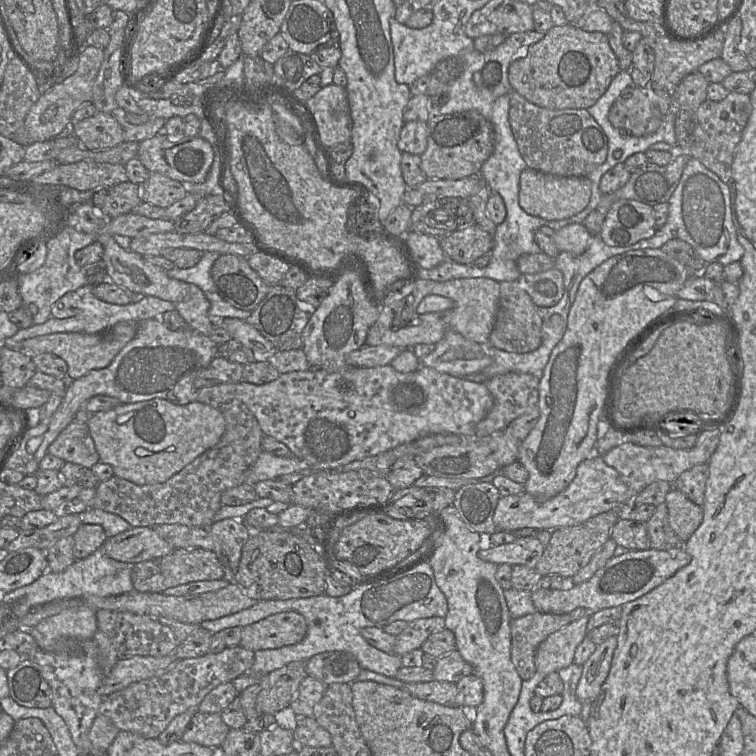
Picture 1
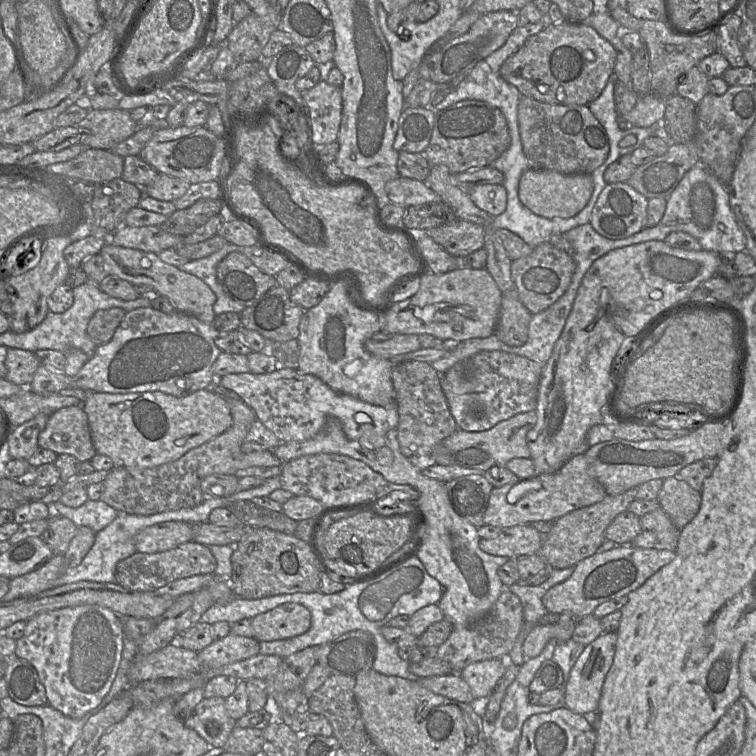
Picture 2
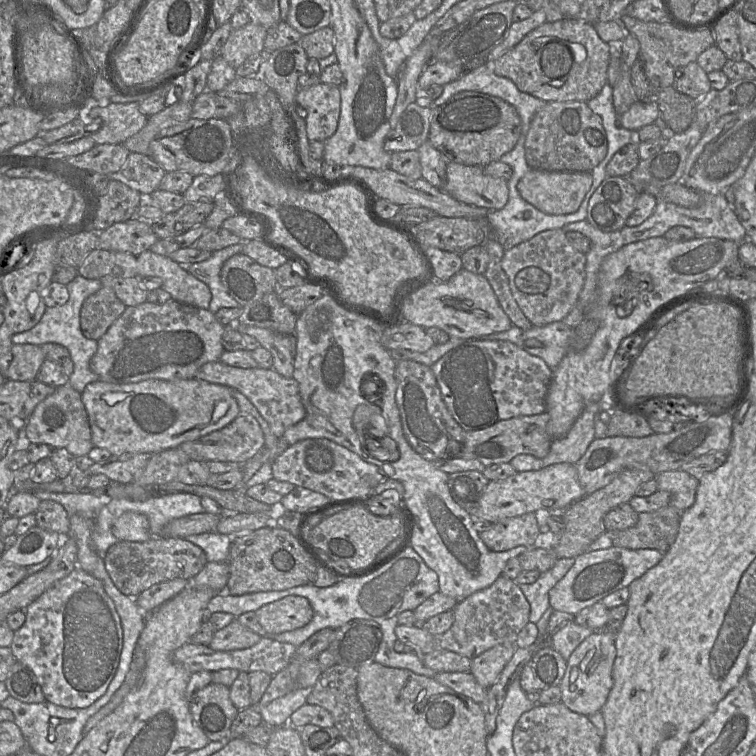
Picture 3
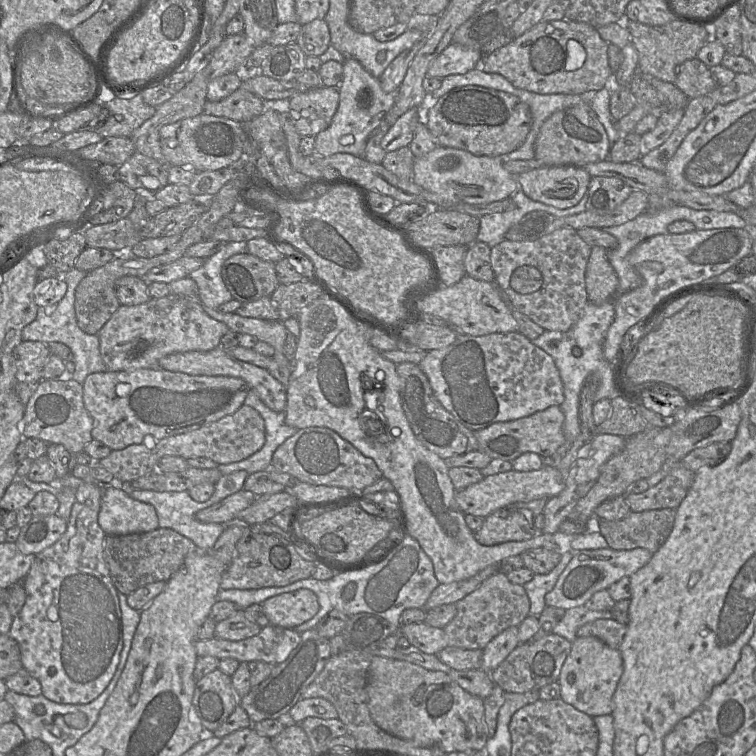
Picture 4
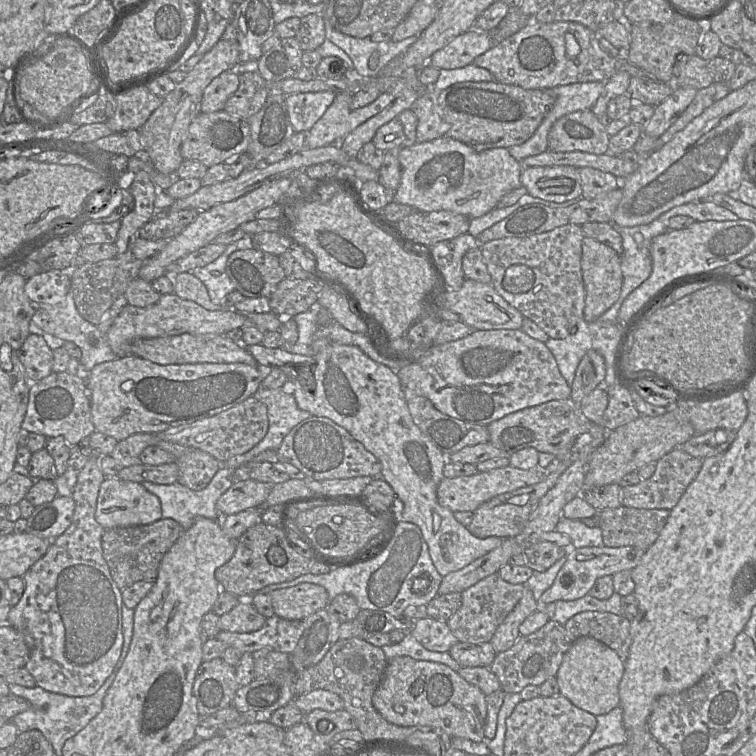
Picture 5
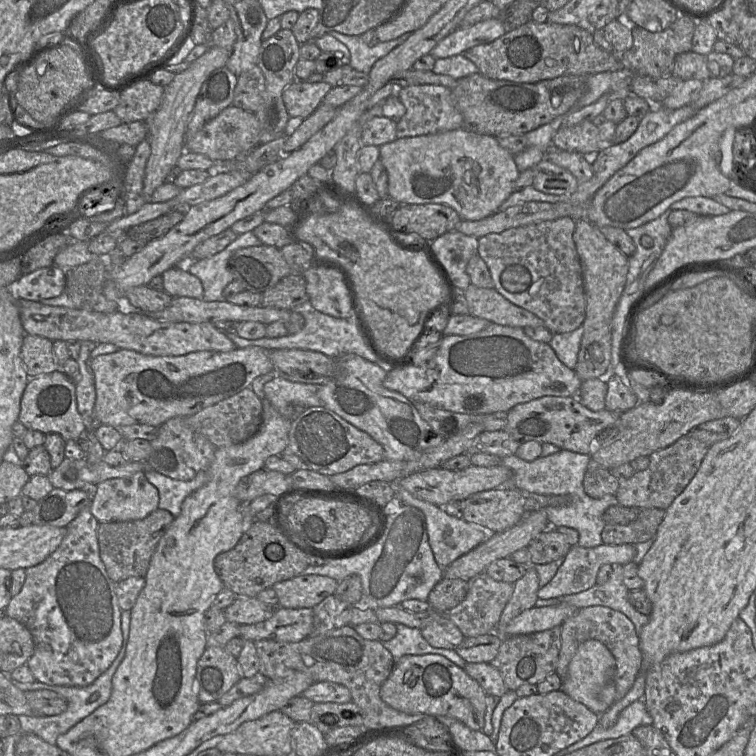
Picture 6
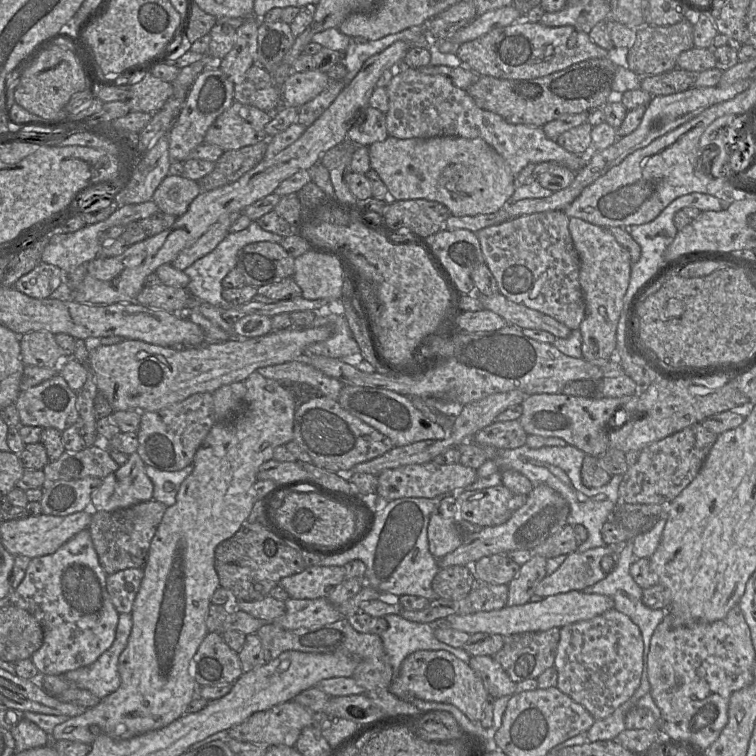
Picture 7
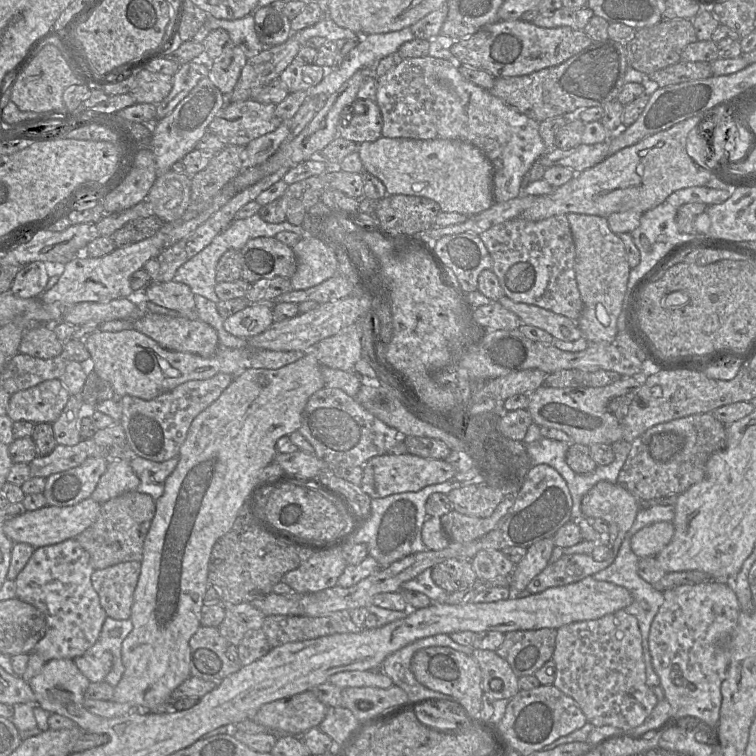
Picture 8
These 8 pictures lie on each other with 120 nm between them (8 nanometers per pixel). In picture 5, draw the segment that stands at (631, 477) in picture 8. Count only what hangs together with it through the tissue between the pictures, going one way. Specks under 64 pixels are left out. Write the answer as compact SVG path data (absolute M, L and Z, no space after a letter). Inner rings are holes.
M676 447L656 462L655 472L650 478L641 480L636 485L621 488L622 505L638 509L671 510L698 475L702 463L703 459L696 458L680 447Z

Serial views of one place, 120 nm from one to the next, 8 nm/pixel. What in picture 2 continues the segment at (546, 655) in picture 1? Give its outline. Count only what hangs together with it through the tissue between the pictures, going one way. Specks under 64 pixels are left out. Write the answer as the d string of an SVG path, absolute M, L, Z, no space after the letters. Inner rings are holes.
M536 624L523 643L523 655L525 660L537 657L551 640L557 643L568 641L572 638L576 624L560 625Z

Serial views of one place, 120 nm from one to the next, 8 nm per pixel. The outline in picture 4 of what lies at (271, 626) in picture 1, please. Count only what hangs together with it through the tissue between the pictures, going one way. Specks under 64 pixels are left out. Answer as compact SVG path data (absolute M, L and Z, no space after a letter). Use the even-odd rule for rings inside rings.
M306 588L272 596L261 603L269 624L295 629L319 611L316 594Z

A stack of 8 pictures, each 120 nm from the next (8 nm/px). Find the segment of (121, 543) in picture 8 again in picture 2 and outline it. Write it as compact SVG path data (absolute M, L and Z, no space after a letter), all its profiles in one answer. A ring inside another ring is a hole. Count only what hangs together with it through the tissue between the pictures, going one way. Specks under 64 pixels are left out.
M191 540L164 552L146 554L136 551L117 563L115 583L131 591L154 591L178 579L214 574L216 567L216 559L209 548Z

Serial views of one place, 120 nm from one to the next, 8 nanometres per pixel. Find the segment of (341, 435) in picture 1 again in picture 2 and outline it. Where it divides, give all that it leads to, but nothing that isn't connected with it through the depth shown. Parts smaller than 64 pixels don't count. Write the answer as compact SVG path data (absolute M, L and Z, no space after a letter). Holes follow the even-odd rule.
M278 367L275 371L268 374L253 374L251 372L239 373L239 374L227 374L219 379L216 379L216 381L220 386L238 394L241 400L254 411L256 419L259 420L268 430L270 430L279 440L279 442L291 442L291 441L300 442L300 441L309 440L313 438L314 436L316 436L323 429L324 425L329 419L338 419L341 423L342 430L345 436L349 440L356 440L356 441L358 441L358 439L364 433L368 433L368 430L375 430L375 432L378 435L386 437L386 434L388 433L388 431L391 429L397 428L397 425L398 425L398 413L396 409L396 401L395 401L395 407L382 407L382 406L373 405L373 404L361 401L359 399L356 399L350 395L335 392L318 377L314 375L303 374L299 372L297 369L290 368L290 367Z

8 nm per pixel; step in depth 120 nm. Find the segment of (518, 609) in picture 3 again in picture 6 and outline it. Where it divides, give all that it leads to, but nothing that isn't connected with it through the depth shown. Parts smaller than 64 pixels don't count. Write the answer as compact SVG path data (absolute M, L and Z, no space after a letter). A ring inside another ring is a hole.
M485 572L468 581L464 600L447 617L465 638L496 632L500 616L513 594L512 583L492 579Z

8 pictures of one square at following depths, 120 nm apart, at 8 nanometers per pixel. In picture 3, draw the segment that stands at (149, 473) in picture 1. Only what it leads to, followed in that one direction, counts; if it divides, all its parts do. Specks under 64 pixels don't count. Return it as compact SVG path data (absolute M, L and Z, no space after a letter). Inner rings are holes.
M197 378L170 381L150 379L127 384L97 380L87 384L81 396L88 415L93 445L108 450L114 456L123 456L156 454L178 448L184 442L197 440L227 426L240 414L231 390Z

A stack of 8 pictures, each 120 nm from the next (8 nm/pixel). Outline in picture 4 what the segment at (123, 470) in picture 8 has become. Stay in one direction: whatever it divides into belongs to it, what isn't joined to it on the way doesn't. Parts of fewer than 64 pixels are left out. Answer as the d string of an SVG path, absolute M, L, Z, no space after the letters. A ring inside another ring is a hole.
M105 486L98 523L106 535L128 535L156 530L159 520L155 508L135 500L121 488Z

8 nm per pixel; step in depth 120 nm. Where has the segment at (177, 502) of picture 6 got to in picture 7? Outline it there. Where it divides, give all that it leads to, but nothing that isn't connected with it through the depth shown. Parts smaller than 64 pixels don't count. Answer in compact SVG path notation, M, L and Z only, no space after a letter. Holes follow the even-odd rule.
M193 465L179 471L163 471L152 466L145 466L145 474L153 484L152 499L163 503L167 507L176 501L180 485L191 474Z

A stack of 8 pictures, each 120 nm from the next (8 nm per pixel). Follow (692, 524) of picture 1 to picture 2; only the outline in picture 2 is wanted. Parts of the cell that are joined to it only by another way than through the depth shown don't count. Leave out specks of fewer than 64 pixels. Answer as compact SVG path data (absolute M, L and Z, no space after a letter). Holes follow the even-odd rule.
M676 476L663 479L657 499L680 531L695 517L701 505L701 493Z

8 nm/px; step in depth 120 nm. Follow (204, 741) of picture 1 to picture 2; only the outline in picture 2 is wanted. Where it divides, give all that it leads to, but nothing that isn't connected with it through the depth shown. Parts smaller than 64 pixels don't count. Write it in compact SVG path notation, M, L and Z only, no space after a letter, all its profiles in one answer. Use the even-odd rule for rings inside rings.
M221 697L203 698L184 719L186 727L196 731L211 747L224 747L235 727Z

